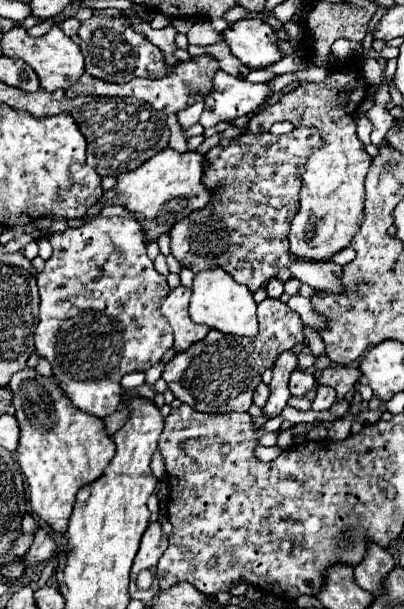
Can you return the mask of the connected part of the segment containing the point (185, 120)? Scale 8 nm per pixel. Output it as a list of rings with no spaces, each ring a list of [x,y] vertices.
[[[197,96],[193,106],[187,106],[187,108],[183,108],[181,112],[177,112],[177,120],[179,120],[179,126],[181,126],[181,130],[187,130],[187,128],[191,128],[191,126],[193,126],[193,124],[199,120],[201,112],[203,112],[203,100]]]

